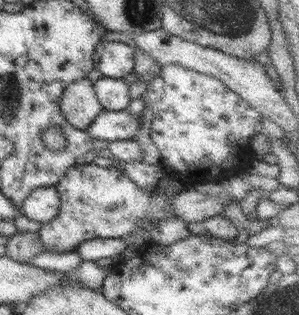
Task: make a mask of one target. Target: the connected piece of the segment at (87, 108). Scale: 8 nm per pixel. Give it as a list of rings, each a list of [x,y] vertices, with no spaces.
[[[86,77],[68,84],[61,97],[61,110],[70,125],[88,131],[92,120],[104,110],[96,95],[94,82]]]

